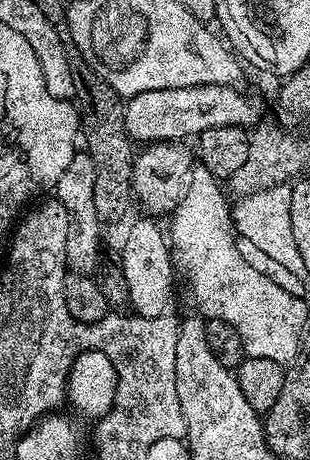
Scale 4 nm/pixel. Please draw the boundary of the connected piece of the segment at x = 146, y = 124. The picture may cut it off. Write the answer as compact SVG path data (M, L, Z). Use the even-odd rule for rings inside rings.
M197 85L196 87L168 87L164 91L144 91L135 97L125 98L122 106L124 127L126 128L127 135L130 136L131 142L139 143L182 143L190 137L190 139L197 139L204 131L208 131L212 127L232 127L233 125L241 125L243 127L253 127L263 120L262 109L254 101L249 101L244 94L241 93L241 88L232 85Z

